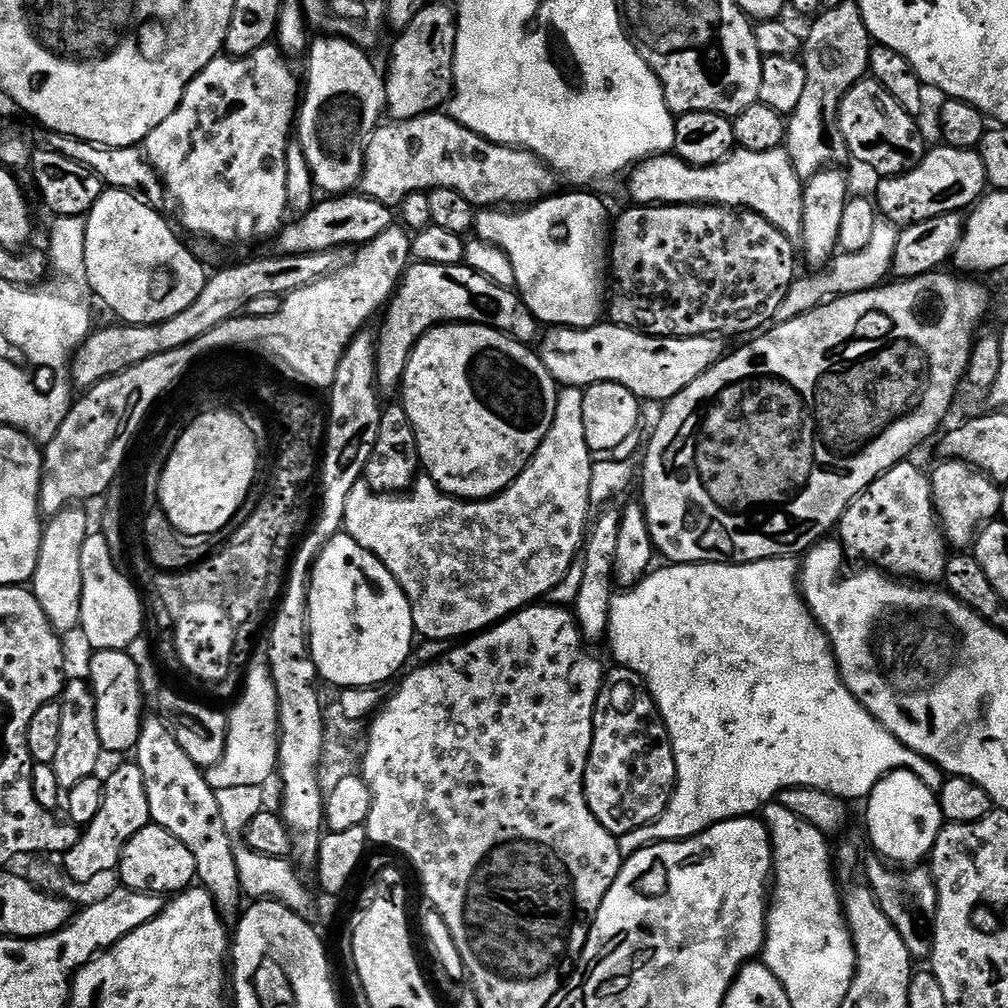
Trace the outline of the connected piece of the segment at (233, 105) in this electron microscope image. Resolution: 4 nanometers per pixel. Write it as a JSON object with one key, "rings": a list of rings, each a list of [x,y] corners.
{"rings":[[[269,42],[263,48],[254,50],[254,54],[245,56],[230,56],[221,54],[216,59],[211,60],[203,70],[197,74],[186,86],[182,102],[158,130],[149,134],[142,145],[142,151],[149,164],[155,168],[164,182],[164,190],[169,201],[176,203],[176,208],[180,211],[180,220],[184,223],[184,228],[196,238],[214,240],[221,246],[227,244],[252,244],[255,240],[264,240],[275,237],[285,223],[284,212],[289,211],[287,202],[287,148],[294,136],[294,121],[298,116],[298,101],[302,96],[301,81],[296,81],[296,72],[291,68],[289,57],[280,51],[275,43]]]}

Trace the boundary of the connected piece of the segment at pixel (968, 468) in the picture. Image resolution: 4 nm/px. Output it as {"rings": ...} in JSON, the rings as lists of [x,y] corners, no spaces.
{"rings":[[[944,460],[933,472],[932,497],[936,507],[936,519],[944,533],[944,539],[956,550],[968,550],[985,524],[995,521],[1000,515],[1002,506],[1001,485],[992,481],[991,476],[985,476],[970,464],[960,460]]]}

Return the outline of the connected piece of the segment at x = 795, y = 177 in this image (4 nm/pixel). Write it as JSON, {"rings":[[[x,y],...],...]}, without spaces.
{"rings":[[[737,147],[722,162],[694,166],[678,155],[649,156],[627,173],[628,192],[640,206],[714,204],[756,212],[789,238],[800,235],[804,185],[788,157],[787,147],[759,152]]]}

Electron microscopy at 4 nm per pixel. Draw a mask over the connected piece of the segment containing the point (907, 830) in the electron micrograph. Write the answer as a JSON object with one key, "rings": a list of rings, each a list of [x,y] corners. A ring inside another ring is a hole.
{"rings":[[[894,770],[890,774],[886,774],[876,783],[874,790],[866,798],[866,805],[868,804],[868,836],[872,839],[872,844],[876,847],[875,855],[883,858],[885,861],[891,862],[896,866],[916,866],[921,862],[927,861],[932,855],[932,847],[938,838],[938,834],[945,826],[945,818],[940,809],[940,801],[937,793],[930,790],[930,786],[926,786],[926,782],[922,782],[922,778],[918,778],[918,774],[914,774],[910,770]]]}

